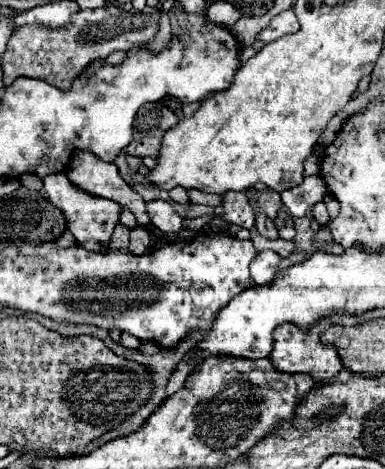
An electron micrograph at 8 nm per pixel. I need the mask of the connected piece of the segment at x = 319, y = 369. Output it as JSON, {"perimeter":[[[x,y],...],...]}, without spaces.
{"perimeter":[[[284,323],[274,329],[272,337],[274,337],[274,347],[270,353],[270,361],[282,373],[306,373],[316,383],[326,383],[332,377],[336,377],[342,369],[342,361],[340,361],[338,353],[334,351],[334,347],[320,343],[320,327],[318,325],[310,331],[302,331],[296,325]]]}

